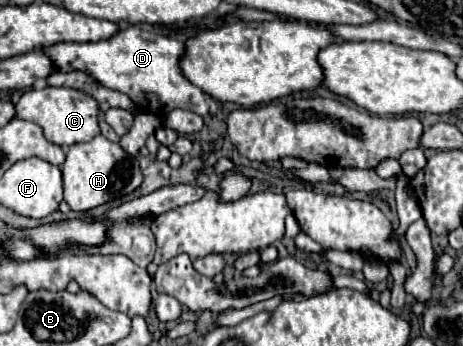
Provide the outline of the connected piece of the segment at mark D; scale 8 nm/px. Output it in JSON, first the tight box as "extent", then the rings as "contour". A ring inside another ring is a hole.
{"extent":[40,24,218,116],"contour":[[[126,24],[108,40],[98,42],[58,42],[40,48],[48,54],[56,72],[86,72],[96,78],[104,88],[124,92],[136,106],[136,112],[148,112],[154,116],[166,116],[174,108],[190,110],[200,116],[214,114],[218,102],[204,94],[200,88],[190,84],[178,66],[184,54],[184,42],[166,34],[156,34],[142,28],[142,24]]]}

